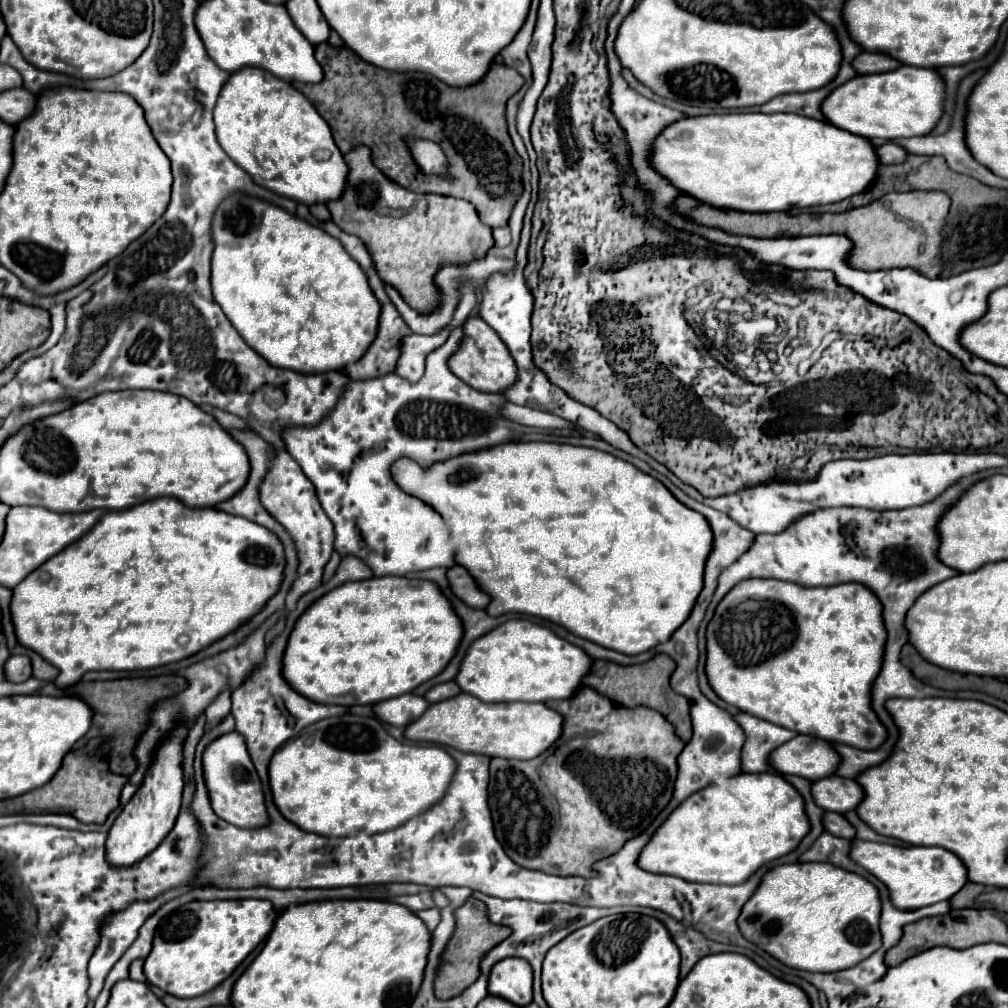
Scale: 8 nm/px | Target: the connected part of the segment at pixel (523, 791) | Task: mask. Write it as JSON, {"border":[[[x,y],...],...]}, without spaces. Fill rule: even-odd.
{"border":[[[581,687],[571,699],[549,701],[547,705],[563,715],[565,729],[561,737],[571,739],[561,741],[541,767],[537,767],[539,759],[491,759],[489,807],[495,837],[507,855],[525,869],[561,877],[593,877],[591,865],[595,861],[617,853],[627,839],[643,833],[667,807],[673,797],[677,757],[685,743],[673,733],[671,723],[661,713],[647,707],[617,707],[589,687]],[[531,767],[537,767],[551,791],[555,803],[551,809],[533,809],[533,805],[541,803],[539,795],[543,793],[533,781]]]}

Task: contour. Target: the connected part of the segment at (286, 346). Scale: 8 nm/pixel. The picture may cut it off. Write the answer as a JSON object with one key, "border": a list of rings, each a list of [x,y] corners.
{"border":[[[235,195],[223,201],[215,213],[213,243],[213,297],[243,341],[251,345],[251,349],[257,351],[269,365],[303,375],[341,371],[349,363],[359,361],[359,357],[363,357],[375,341],[379,329],[379,299],[371,293],[367,275],[359,263],[349,257],[335,237],[327,235],[319,227],[287,215],[271,203]]]}

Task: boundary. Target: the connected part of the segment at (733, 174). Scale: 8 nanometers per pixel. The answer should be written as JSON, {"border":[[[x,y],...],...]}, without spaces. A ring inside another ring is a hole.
{"border":[[[727,113],[727,115],[705,115],[705,117],[687,117],[683,121],[677,121],[675,125],[669,125],[655,141],[653,145],[653,165],[659,173],[663,173],[663,177],[667,177],[675,187],[683,189],[683,193],[693,195],[695,199],[709,203],[713,207],[721,207],[721,209],[737,209],[737,211],[749,211],[749,213],[769,213],[769,211],[789,211],[793,207],[813,207],[813,205],[829,205],[829,203],[837,203],[843,201],[851,195],[857,195],[861,191],[865,191],[877,177],[877,169],[879,169],[879,157],[875,153],[873,143],[867,137],[861,135],[853,135],[845,129],[835,127],[829,121],[817,121],[811,117],[799,117],[795,113]]]}

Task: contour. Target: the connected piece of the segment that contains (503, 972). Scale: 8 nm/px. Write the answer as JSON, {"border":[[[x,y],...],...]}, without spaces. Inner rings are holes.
{"border":[[[507,957],[493,965],[489,975],[489,993],[511,1001],[517,1007],[529,1005],[533,999],[533,969],[521,957]]]}

